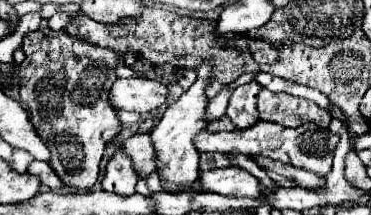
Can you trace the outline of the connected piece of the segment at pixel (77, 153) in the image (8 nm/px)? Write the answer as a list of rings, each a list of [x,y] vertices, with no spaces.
[[[49,26],[27,32],[23,38],[23,52],[25,60],[19,66],[19,92],[23,104],[31,112],[33,124],[37,124],[37,130],[41,132],[41,136],[45,136],[45,144],[49,144],[49,164],[67,186],[89,190],[97,182],[105,144],[113,140],[123,128],[121,120],[117,118],[117,110],[109,104],[109,92],[115,82],[115,68],[121,64],[119,54],[111,48],[101,48],[97,44],[69,36],[65,30],[55,32]]]

